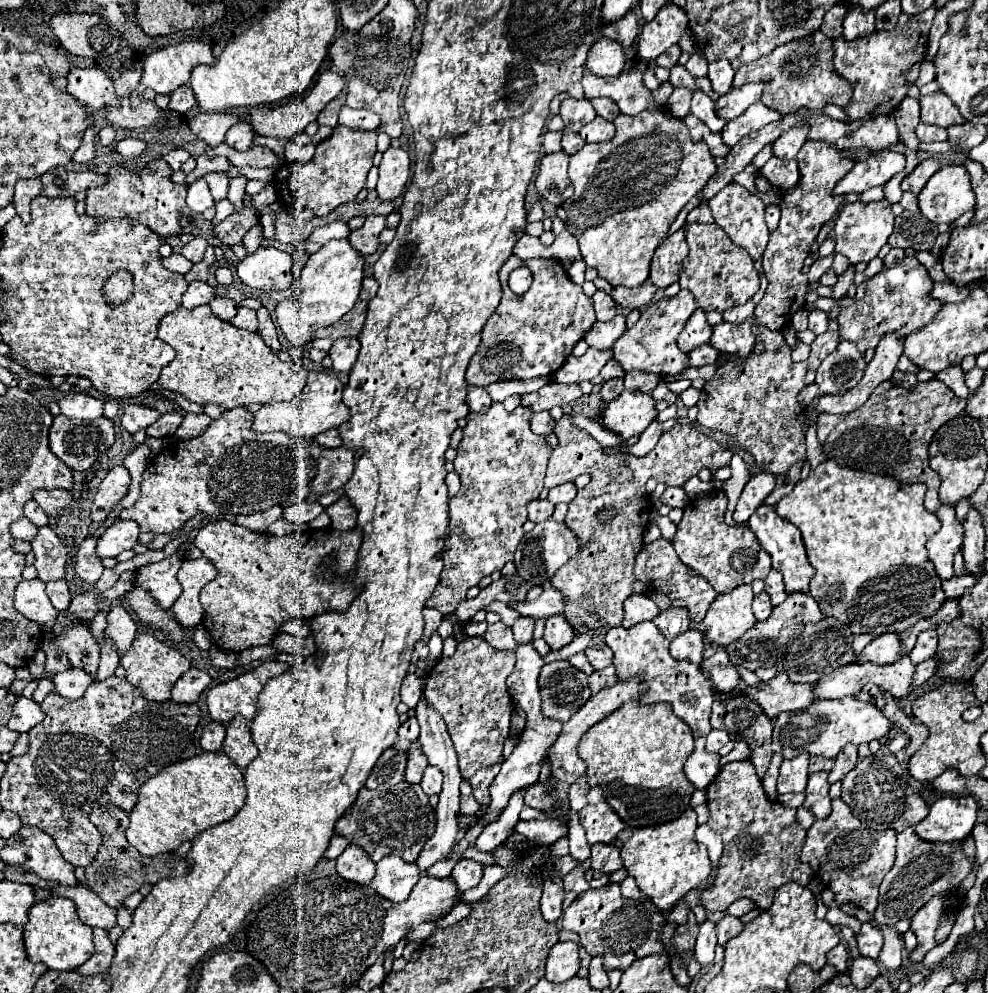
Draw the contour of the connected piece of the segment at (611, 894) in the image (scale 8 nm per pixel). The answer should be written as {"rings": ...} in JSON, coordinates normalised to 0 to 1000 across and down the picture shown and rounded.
{"rings":[[[615,889],[607,895],[595,895],[587,899],[579,911],[569,919],[569,934],[587,942],[587,952],[601,964],[607,962],[613,978],[632,978],[644,966],[674,960],[674,952],[668,948],[668,940],[674,934],[674,923],[664,915],[658,905],[642,907],[632,905],[626,889]]]}

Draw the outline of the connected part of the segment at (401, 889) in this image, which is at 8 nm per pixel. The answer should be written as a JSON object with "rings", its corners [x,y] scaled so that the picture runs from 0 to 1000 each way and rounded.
{"rings":[[[393,861],[381,869],[381,881],[374,893],[397,909],[407,909],[413,905],[417,893],[425,885],[425,875],[421,869],[411,869],[409,865],[401,865]]]}

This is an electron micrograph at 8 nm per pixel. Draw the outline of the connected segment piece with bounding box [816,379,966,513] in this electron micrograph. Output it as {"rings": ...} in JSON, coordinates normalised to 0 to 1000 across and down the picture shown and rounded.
{"rings":[[[949,382],[929,386],[923,392],[895,384],[885,392],[881,402],[870,412],[852,418],[830,416],[826,426],[828,444],[836,462],[844,462],[850,470],[899,478],[913,486],[935,486],[939,490],[935,509],[939,515],[947,517],[951,511],[951,480],[939,468],[939,448],[949,430],[960,422],[966,422],[976,410],[978,402],[968,400],[964,392]]]}

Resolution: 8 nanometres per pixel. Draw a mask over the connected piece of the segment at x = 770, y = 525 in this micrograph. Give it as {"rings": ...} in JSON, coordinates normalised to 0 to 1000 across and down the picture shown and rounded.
{"rings":[[[769,509],[763,515],[763,519],[757,523],[757,531],[763,535],[769,551],[773,551],[773,555],[779,557],[781,571],[794,579],[796,597],[802,597],[802,595],[814,595],[816,597],[818,587],[824,579],[824,573],[814,559],[814,545],[810,543],[810,533],[806,533],[806,529],[798,527],[796,523],[789,523],[789,519],[785,519],[781,509]]]}

